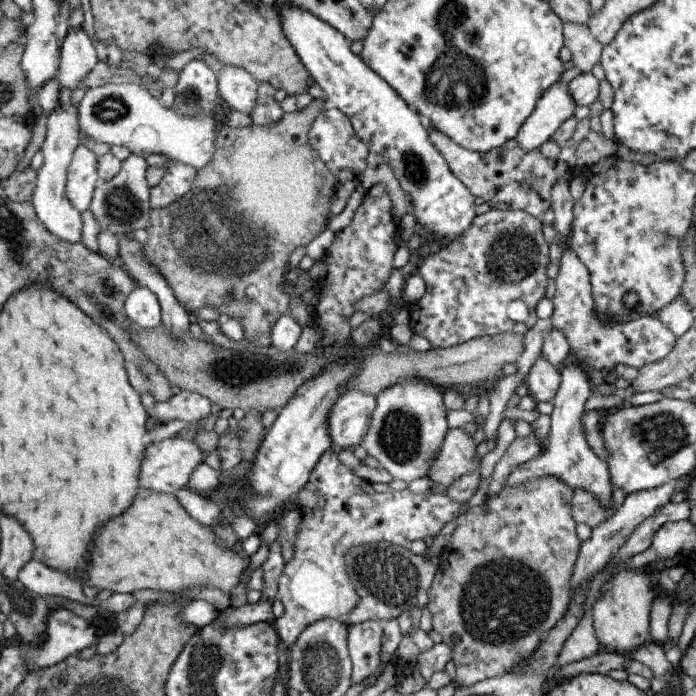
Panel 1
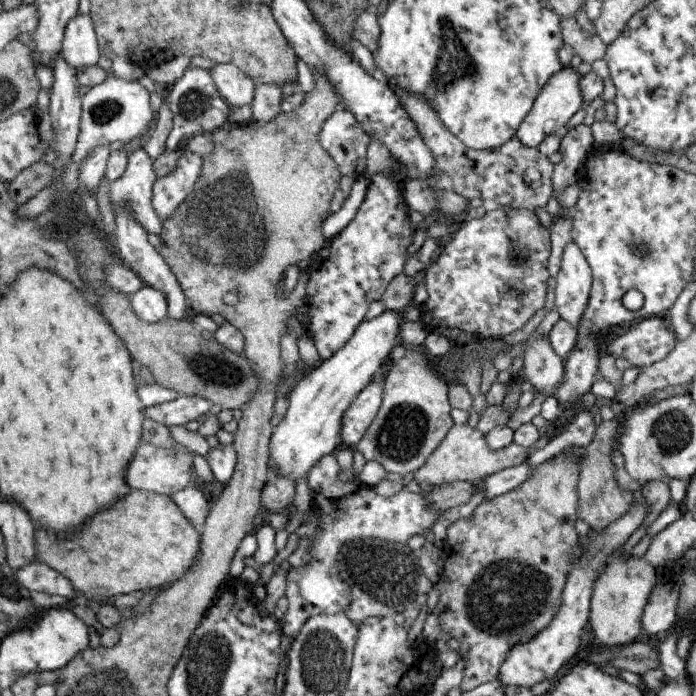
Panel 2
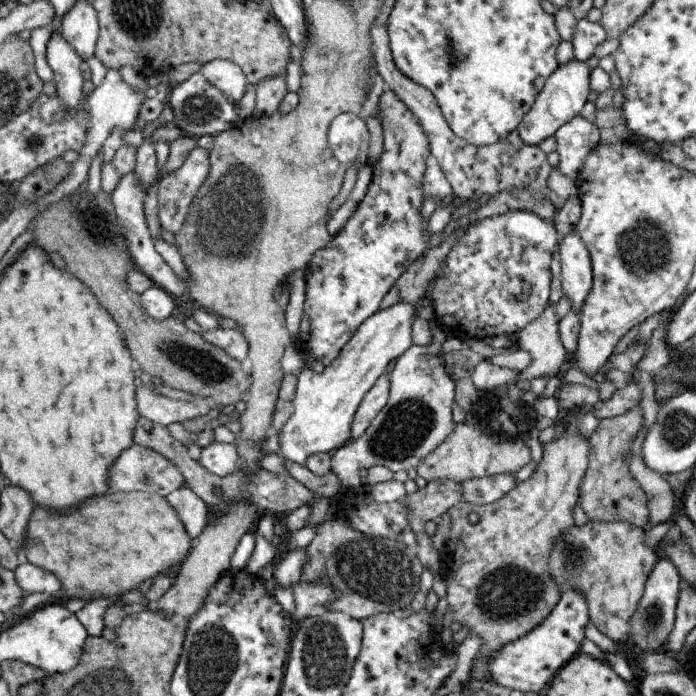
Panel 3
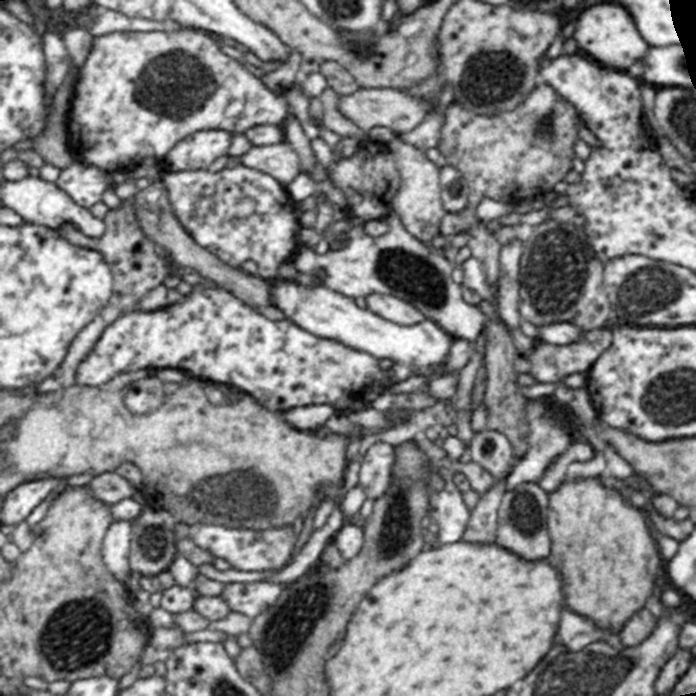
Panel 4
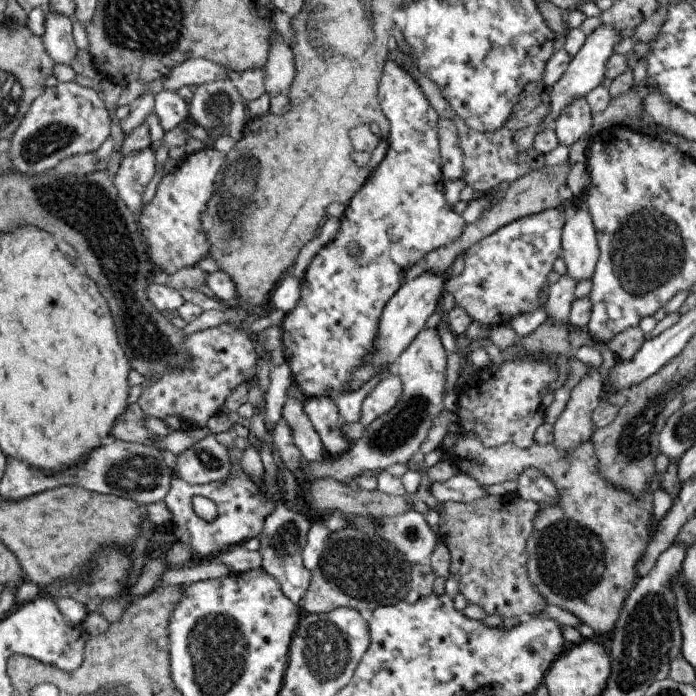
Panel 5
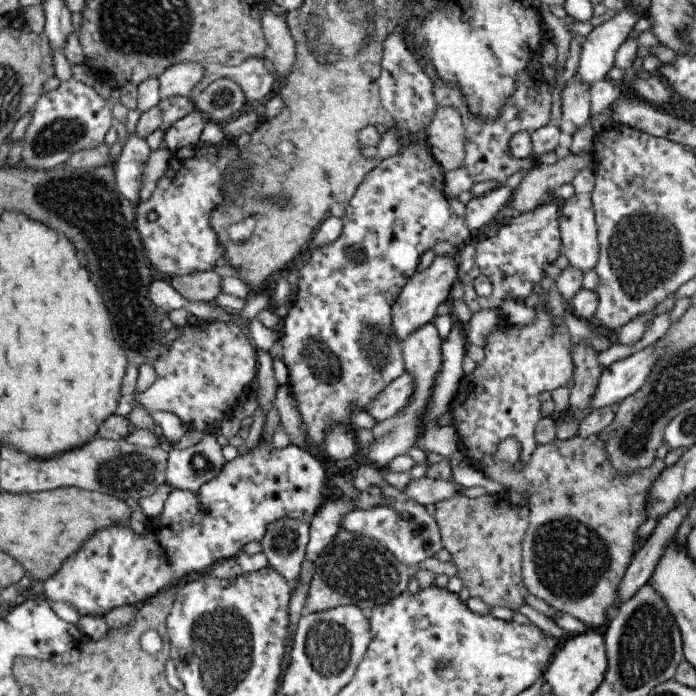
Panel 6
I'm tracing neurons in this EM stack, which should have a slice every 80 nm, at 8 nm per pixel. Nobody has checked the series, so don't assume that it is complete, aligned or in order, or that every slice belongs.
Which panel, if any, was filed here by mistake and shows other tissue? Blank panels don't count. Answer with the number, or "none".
none

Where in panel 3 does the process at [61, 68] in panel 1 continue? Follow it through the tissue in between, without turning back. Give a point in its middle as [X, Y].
[79, 25]

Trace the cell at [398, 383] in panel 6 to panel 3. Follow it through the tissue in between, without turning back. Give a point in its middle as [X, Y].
[375, 399]

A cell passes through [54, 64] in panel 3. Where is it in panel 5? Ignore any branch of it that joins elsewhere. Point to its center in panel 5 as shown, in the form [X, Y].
[58, 41]

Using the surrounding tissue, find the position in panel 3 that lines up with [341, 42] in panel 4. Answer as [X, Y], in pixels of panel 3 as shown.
[645, 421]

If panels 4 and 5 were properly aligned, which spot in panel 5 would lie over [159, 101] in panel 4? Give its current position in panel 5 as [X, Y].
[636, 230]

